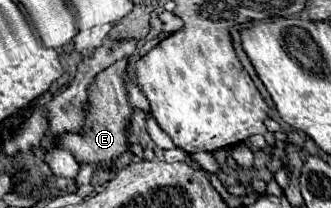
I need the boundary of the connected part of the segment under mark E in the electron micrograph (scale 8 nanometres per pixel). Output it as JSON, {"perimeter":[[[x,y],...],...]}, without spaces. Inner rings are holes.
{"perimeter":[[[126,60],[112,64],[110,68],[106,68],[104,72],[100,72],[94,78],[94,84],[90,86],[90,104],[88,104],[86,124],[84,124],[82,132],[66,134],[60,138],[60,146],[70,150],[80,164],[100,164],[102,166],[110,160],[116,160],[122,152],[128,150],[126,134],[128,134],[132,108],[128,104],[124,80],[120,76],[120,72],[124,72],[122,68],[126,68]]]}

